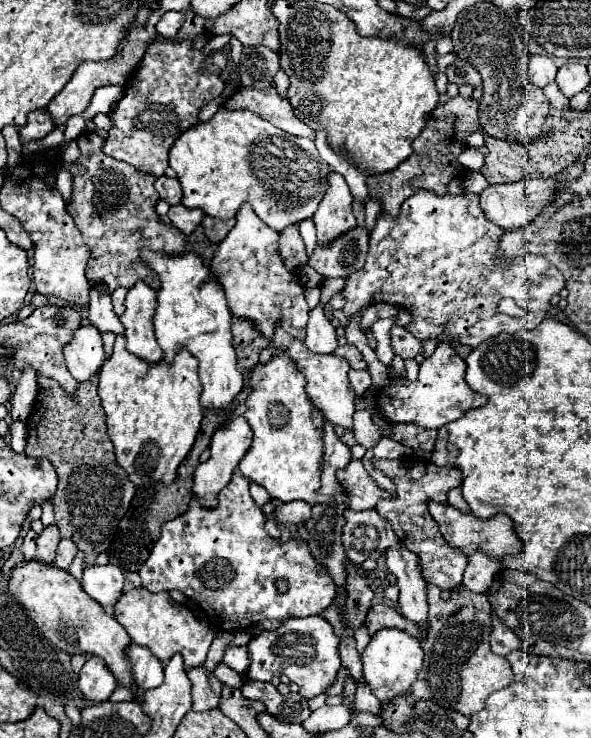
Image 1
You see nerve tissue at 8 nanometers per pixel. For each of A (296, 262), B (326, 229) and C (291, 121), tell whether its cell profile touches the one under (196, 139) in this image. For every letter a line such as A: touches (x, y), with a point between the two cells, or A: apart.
A: touches (289, 227)
B: touches (319, 204)
C: touches (268, 122)

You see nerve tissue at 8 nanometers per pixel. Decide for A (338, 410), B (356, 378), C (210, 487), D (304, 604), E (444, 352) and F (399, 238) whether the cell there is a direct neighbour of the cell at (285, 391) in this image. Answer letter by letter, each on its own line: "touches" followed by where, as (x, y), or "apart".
A: touches (305, 384)
B: apart
C: touches (250, 439)
D: touches (243, 476)
E: apart
F: apart

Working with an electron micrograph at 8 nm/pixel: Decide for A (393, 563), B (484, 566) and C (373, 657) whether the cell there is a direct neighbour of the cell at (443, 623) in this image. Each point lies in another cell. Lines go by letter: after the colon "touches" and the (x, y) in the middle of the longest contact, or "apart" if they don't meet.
A: touches (428, 608)
B: touches (471, 590)
C: touches (422, 665)

